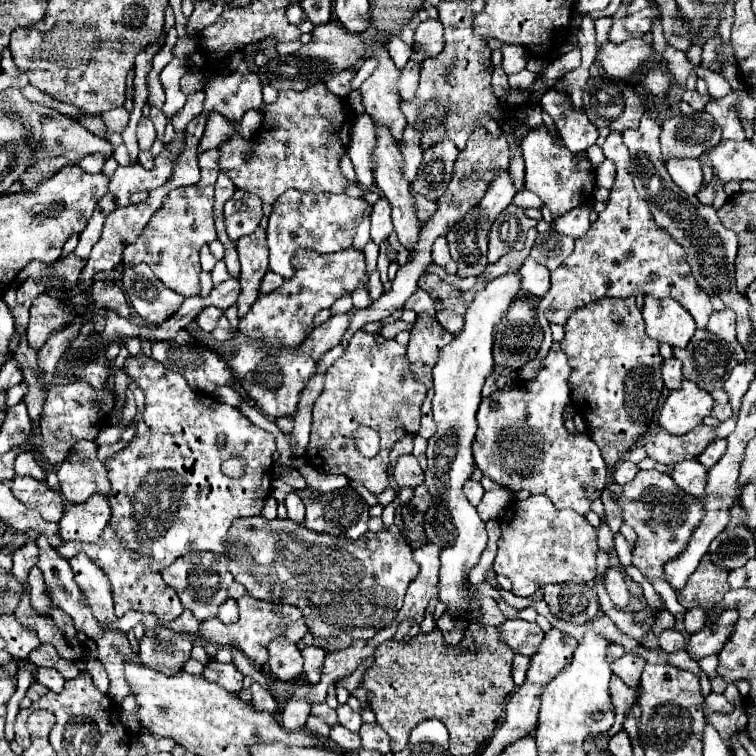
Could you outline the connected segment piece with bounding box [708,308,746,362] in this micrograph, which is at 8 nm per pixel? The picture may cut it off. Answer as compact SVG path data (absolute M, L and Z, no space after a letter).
M724 308L722 312L714 312L710 316L710 324L708 324L708 330L712 334L716 334L722 342L726 342L730 348L734 348L736 356L738 356L738 362L744 362L746 360L746 352L742 350L740 342L736 340L736 314L728 308Z

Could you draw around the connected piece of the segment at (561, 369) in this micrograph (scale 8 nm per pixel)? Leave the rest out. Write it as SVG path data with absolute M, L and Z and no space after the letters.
M554 342L534 380L482 398L472 452L482 474L500 486L546 494L556 508L572 508L584 516L590 512L590 502L604 490L608 472L600 448L588 436L574 436L564 428L562 412L570 402L570 372L566 354Z

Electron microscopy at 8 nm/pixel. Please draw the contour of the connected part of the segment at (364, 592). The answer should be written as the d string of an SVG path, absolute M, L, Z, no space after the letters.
M254 516L250 520L234 520L226 534L226 558L228 568L236 582L240 582L250 596L260 600L274 600L278 604L294 604L302 610L308 632L316 640L326 640L348 632L354 642L372 640L382 628L386 628L402 608L404 592L418 574L418 564L412 560L412 550L402 544L400 534L394 530L382 530L380 534L366 532L358 540L338 540L326 534L316 534L304 526L290 524L290 520L266 520Z

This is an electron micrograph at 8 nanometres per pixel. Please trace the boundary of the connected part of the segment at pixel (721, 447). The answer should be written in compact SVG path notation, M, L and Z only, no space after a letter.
M716 440L716 442L712 442L712 444L702 452L702 456L698 458L698 462L704 464L706 468L712 468L712 466L724 456L724 452L726 452L726 440Z

